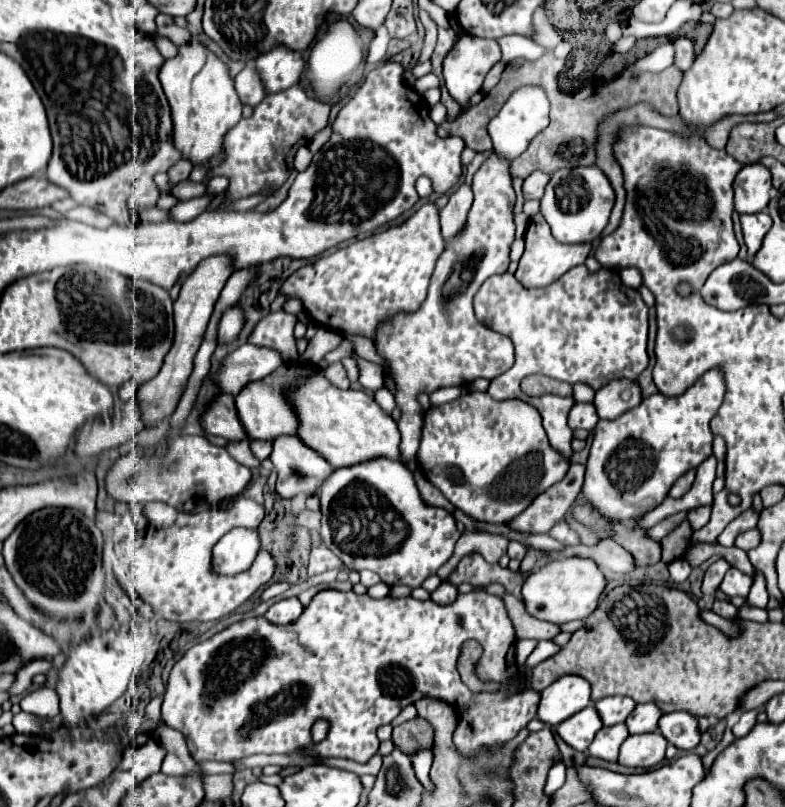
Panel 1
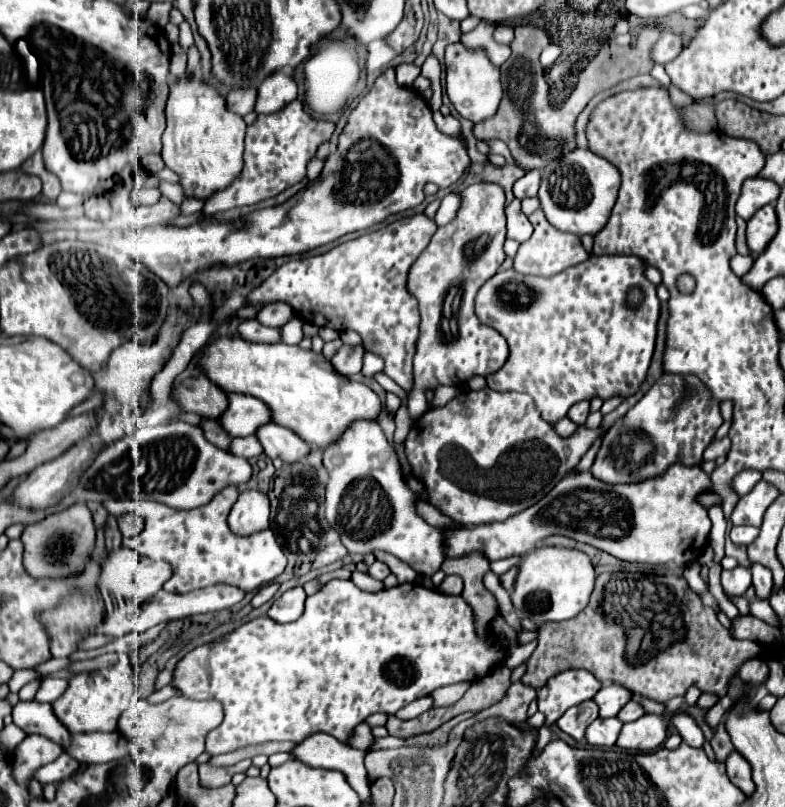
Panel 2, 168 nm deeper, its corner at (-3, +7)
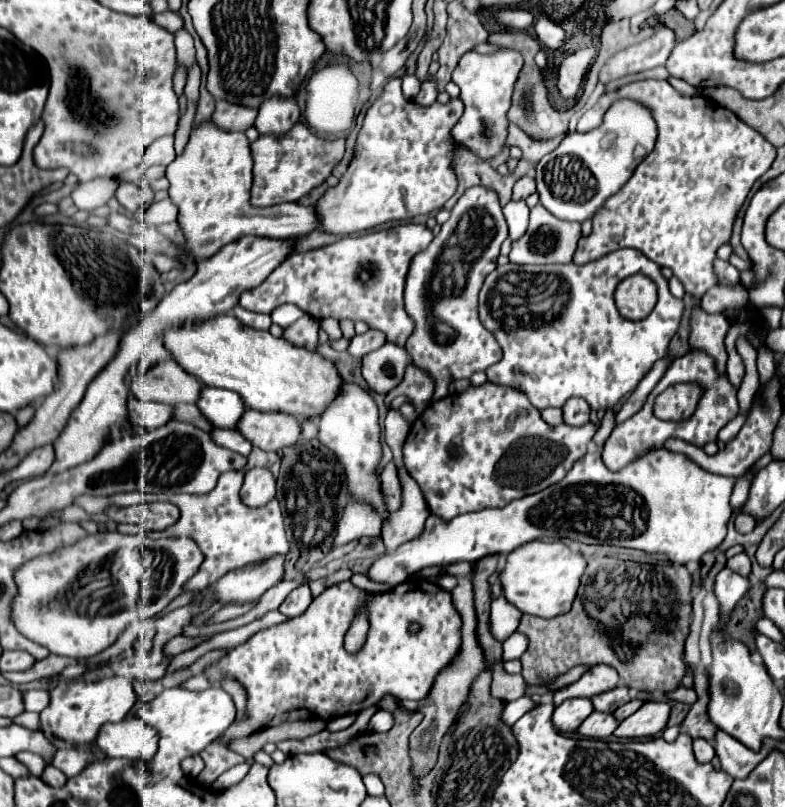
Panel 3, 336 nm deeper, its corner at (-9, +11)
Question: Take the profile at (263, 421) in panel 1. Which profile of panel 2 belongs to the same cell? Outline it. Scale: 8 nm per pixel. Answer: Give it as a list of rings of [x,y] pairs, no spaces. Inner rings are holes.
[[[229,393],[229,409],[221,417],[221,425],[233,433],[233,437],[255,435],[261,425],[271,421],[271,409],[251,395]]]

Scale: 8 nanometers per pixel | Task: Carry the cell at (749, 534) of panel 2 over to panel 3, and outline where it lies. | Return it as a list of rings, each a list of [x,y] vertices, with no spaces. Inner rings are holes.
[[[747,513],[735,515],[733,523],[735,523],[735,529],[737,529],[739,533],[751,533],[751,531],[755,529],[755,519],[753,519],[751,515],[747,515]]]

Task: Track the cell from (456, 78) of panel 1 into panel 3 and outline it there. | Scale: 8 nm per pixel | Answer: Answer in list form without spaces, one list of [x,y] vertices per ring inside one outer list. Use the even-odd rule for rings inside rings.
[[[497,49],[495,53],[481,55],[481,53],[467,53],[457,69],[453,71],[453,83],[461,89],[461,101],[465,105],[465,111],[457,125],[451,129],[451,139],[469,149],[473,155],[477,155],[483,161],[491,161],[501,153],[501,149],[507,145],[509,135],[509,119],[507,111],[511,107],[511,95],[513,85],[519,77],[519,71],[523,67],[523,57],[515,49]]]

